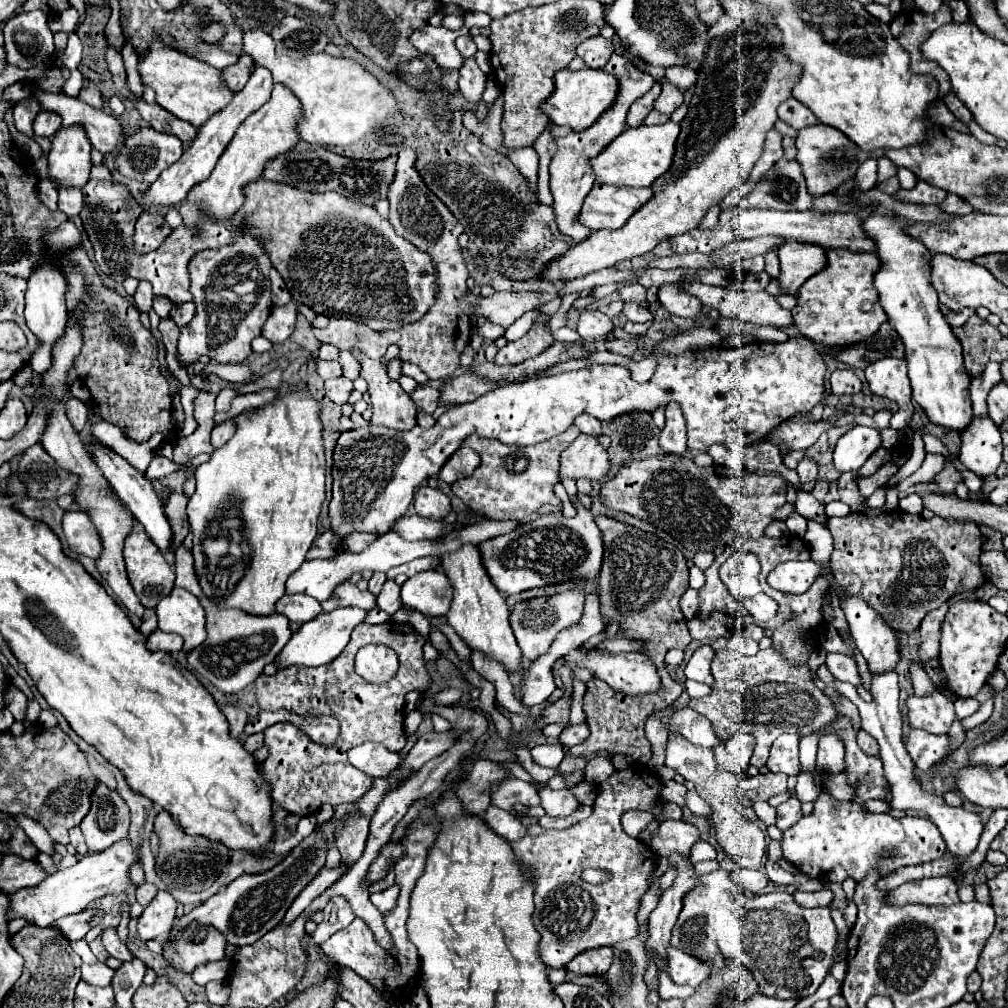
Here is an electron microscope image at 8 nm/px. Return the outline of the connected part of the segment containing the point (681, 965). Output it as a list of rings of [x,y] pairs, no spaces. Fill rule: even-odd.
[[[668,947],[668,975],[676,985],[698,987],[710,977],[710,965],[700,963],[700,959],[692,959],[692,955],[680,949]]]

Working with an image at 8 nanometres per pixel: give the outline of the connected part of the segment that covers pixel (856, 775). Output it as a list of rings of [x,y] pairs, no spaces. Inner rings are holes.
[[[848,717],[838,719],[826,725],[822,731],[836,731],[840,739],[846,743],[846,771],[852,785],[858,789],[856,801],[868,799],[886,799],[888,797],[888,783],[884,783],[882,763],[878,757],[868,757],[860,751],[854,739],[854,729]]]

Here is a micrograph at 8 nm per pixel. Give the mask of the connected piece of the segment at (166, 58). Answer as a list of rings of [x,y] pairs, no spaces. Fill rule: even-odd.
[[[152,43],[150,53],[142,57],[138,63],[138,73],[146,85],[156,91],[156,103],[162,105],[166,111],[192,123],[194,127],[202,127],[212,115],[222,111],[234,97],[234,91],[228,89],[222,71],[196,59],[184,55],[176,49],[170,49],[162,43]]]

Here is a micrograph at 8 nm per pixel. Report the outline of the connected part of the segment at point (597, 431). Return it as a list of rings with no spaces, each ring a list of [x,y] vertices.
[[[582,413],[574,419],[574,425],[582,431],[582,433],[588,433],[588,435],[602,435],[602,429],[600,429],[600,421],[588,413]]]

